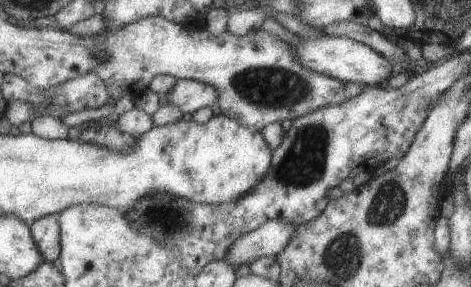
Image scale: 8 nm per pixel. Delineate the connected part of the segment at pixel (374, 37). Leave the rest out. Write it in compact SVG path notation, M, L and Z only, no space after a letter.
M353 21L332 22L330 25L321 27L320 30L331 37L347 37L355 42L367 45L385 58L391 58L395 61L406 58L403 50L388 41L385 35L366 26L358 25Z

